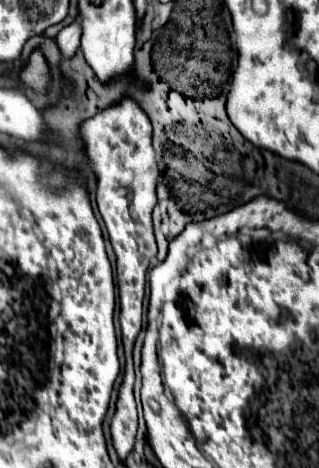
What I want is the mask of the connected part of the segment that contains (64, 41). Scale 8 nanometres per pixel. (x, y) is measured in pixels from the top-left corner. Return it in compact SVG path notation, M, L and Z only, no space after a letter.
M77 17L75 23L61 29L61 33L57 35L57 47L63 59L71 59L75 55L75 51L79 49L79 39L81 39L81 33L79 33L79 17Z

